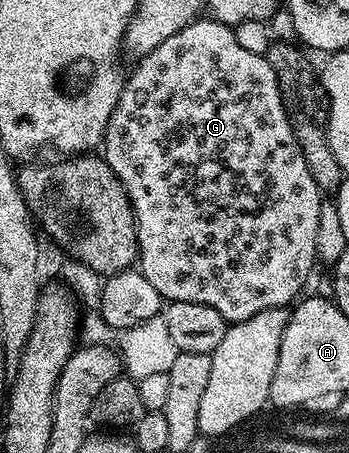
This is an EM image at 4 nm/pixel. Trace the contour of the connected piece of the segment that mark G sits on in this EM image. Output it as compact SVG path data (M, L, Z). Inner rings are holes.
M199 17L180 29L180 33L172 33L168 41L156 45L152 53L141 56L137 63L138 68L131 75L129 72L122 86L120 101L116 103L116 109L112 111L106 126L104 158L124 185L134 210L134 219L138 223L138 258L142 275L152 281L156 293L160 293L163 300L196 301L200 305L212 305L216 313L225 317L227 324L248 321L248 317L256 317L256 313L264 313L264 309L293 304L303 294L302 286L310 270L316 267L316 225L320 225L324 195L312 179L304 155L293 136L276 73L265 54L257 55L244 49L234 36L231 24Z

